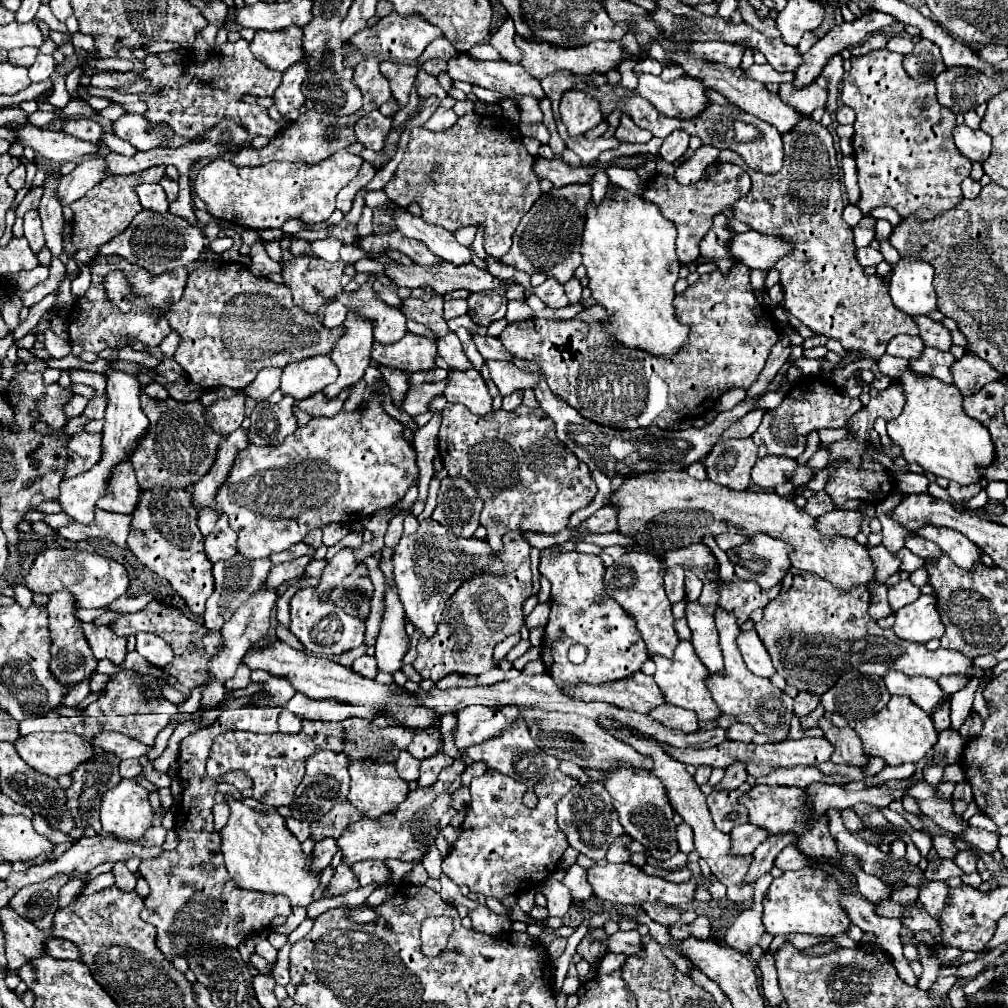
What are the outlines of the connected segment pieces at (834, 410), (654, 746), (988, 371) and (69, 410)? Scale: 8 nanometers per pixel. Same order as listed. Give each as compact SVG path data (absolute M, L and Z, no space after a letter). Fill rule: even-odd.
M802 381L796 385L784 401L772 409L766 411L762 417L760 427L752 435L752 439L764 439L764 445L770 455L784 455L796 459L806 449L806 433L814 429L842 428L846 421L862 407L858 397L848 397L844 391L836 391L830 383L824 381ZM786 453L798 453L798 455L786 455Z
M608 729L608 733L612 733L612 735L614 735L616 739L620 739L620 741L626 741L628 745L632 745L640 755L652 757L654 767L652 767L650 771L652 771L652 773L662 781L662 785L666 787L668 799L670 799L670 803L672 803L672 809L692 827L692 831L694 831L694 847L696 847L696 851L700 853L700 857L710 865L712 875L714 875L720 883L724 883L724 885L728 887L728 899L734 901L734 903L750 901L752 895L754 895L754 883L744 885L742 879L744 879L744 875L746 875L746 871L748 871L748 867L750 867L752 857L750 857L750 855L748 855L748 857L732 857L732 855L730 855L730 851L728 851L728 849L730 849L730 835L726 835L726 833L722 833L722 831L718 831L718 829L714 827L712 815L710 815L710 811L708 811L708 807L706 807L706 797L704 797L704 793L698 789L694 777L686 771L684 763L680 763L680 761L668 757L668 753L664 753L664 749L662 749L662 745L660 745L658 741L648 741L648 739L642 739L642 737L632 737L632 733L624 733L624 729Z
M966 353L962 359L958 359L952 365L952 375L954 375L954 385L960 389L964 397L980 391L986 383L1002 381L1004 377L990 363L984 363L980 357L970 353Z
M74 395L74 397L72 397L72 403L68 403L64 411L66 411L68 419L72 419L72 417L82 415L84 409L86 409L86 405L88 405L88 399L86 399L86 397L82 397L82 395Z

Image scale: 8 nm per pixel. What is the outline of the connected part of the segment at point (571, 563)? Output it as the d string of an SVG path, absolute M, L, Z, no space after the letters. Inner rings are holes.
M544 549L540 555L540 573L552 583L550 619L544 629L540 651L550 677L566 685L580 681L600 685L638 673L648 659L648 649L636 629L636 619L628 617L604 591L604 565L600 557L576 551L556 553L554 549ZM574 643L582 643L588 649L588 657L582 665L574 665L566 657Z

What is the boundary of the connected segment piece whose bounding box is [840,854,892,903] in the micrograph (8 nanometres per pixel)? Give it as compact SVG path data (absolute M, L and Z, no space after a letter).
M846 854L840 863L848 867L857 878L859 885L858 889L860 893L865 896L870 902L878 903L881 900L889 899L892 888L883 883L876 876L864 873L861 867L857 863L856 856L852 854Z

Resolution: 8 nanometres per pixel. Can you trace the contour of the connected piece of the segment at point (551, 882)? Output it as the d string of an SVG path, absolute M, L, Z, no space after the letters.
M550 876L539 885L537 891L546 897L546 909L550 917L562 918L566 915L566 911L570 909L570 901L572 901L570 889L566 885Z

